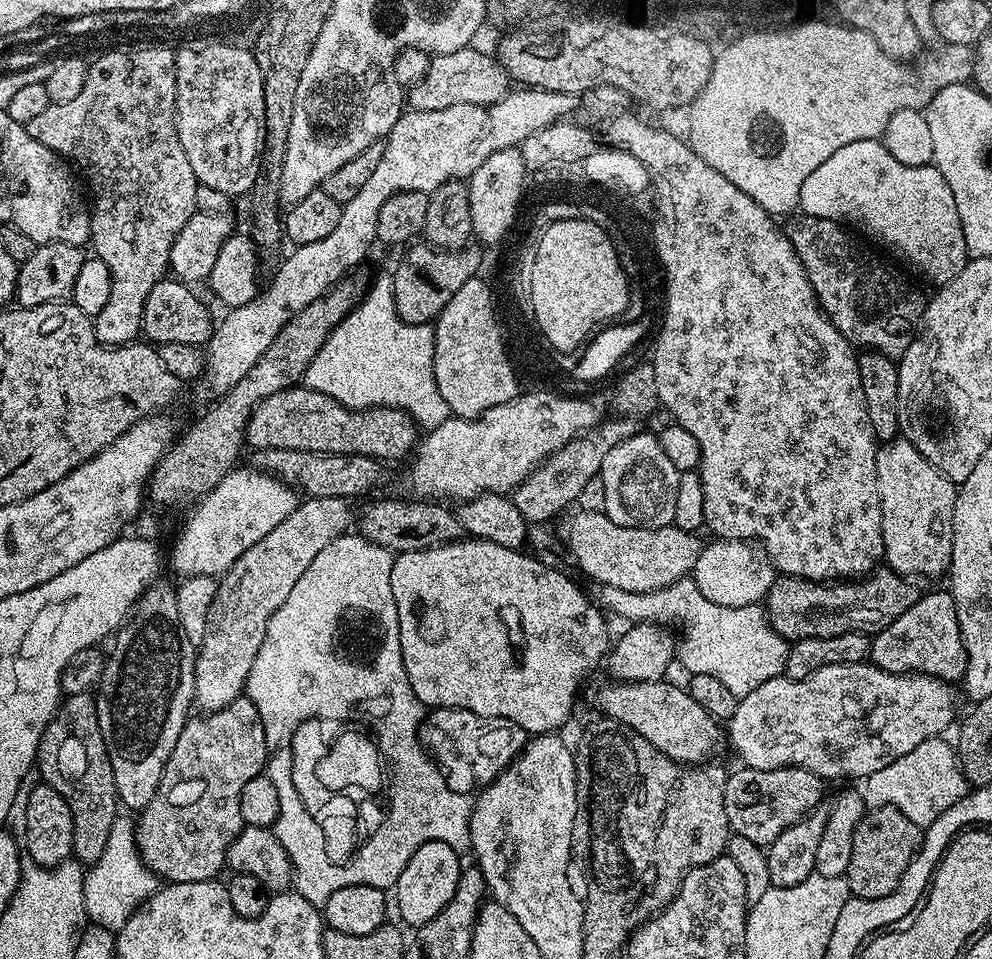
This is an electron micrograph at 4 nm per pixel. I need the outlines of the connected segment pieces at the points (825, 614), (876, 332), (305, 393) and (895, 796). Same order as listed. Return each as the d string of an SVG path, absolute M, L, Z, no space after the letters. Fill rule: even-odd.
M887 566L877 567L863 578L841 580L839 582L821 582L819 580L803 580L797 576L777 575L776 581L770 586L767 596L762 601L762 608L768 615L770 626L780 637L789 642L806 638L834 638L838 634L863 632L875 634L881 632L898 614L902 614L914 602L921 598L921 589L915 588L913 581L901 578L899 574Z
M803 214L797 215L796 218L792 225L787 225L788 241L794 246L806 270L806 278L816 295L816 303L828 321L853 346L861 344L859 346L861 349L881 352L893 358L903 356L904 351L908 349L914 329L921 323L924 315L925 297L920 297L886 261L879 260L870 249L863 248L858 241L852 240L853 233L846 230L845 225Z
M293 386L260 400L252 408L245 432L245 443L255 451L298 449L316 453L357 453L381 462L400 460L405 455L406 458L417 442L417 426L400 408L348 408L307 386Z
M933 738L914 746L914 750L902 754L898 762L890 762L890 766L878 770L878 774L863 777L862 784L865 809L896 808L921 830L950 810L970 788L960 768L957 749L953 745L951 748L944 738Z

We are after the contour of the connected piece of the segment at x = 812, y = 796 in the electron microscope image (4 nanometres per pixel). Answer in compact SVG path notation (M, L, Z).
M740 766L737 769L726 782L726 818L735 835L750 838L755 844L772 844L782 830L794 826L822 802L820 795L826 787L825 781L805 768L754 770Z

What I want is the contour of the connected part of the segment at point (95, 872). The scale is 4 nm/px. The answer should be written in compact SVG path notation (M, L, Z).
M128 814L117 815L113 825L110 826L105 850L102 851L101 857L92 862L84 873L84 904L87 919L91 923L110 930L113 934L119 932L122 925L136 913L136 909L156 893L158 887L158 878L145 866L140 857L140 851L136 845L136 826L133 817L124 815Z

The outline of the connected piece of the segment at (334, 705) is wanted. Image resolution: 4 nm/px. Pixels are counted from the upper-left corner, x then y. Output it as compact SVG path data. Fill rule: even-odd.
M345 534L338 537L334 542L330 542L330 546L326 546L326 550L322 550L322 554L318 554L318 558L314 558L314 562L310 562L310 566L306 570L306 574L302 574L302 578L298 578L298 583L294 586L294 590L290 590L290 598L286 598L286 602L282 602L282 606L278 606L278 610L270 618L270 622L266 626L266 634L262 638L262 644L258 650L258 654L254 658L254 664L250 666L248 680L246 683L247 699L252 700L254 706L258 710L258 714L262 718L262 726L266 734L266 742L268 743L269 757L282 758L286 752L285 745L288 744L289 735L292 733L292 726L296 724L304 716L314 716L316 714L316 722L326 722L328 718L334 718L336 724L336 716L338 716L338 728L343 730L345 734L354 734L354 722L358 722L361 730L370 727L371 735L378 738L378 742L384 747L387 761L390 762L390 779L392 782L392 809L387 815L388 823L384 828L374 833L371 843L364 849L364 853L358 854L356 860L348 860L346 864L350 864L350 872L348 874L340 874L326 864L324 860L324 840L322 834L318 830L316 824L312 824L312 820L308 818L308 814L304 814L298 796L293 796L294 788L286 788L287 794L281 794L278 798L278 806L280 807L280 816L276 819L274 831L279 836L282 846L286 850L286 854L292 863L292 874L294 877L294 890L298 894L302 894L302 898L306 898L306 902L317 906L323 906L330 898L330 894L334 894L334 890L342 890L342 886L358 886L356 876L360 876L360 857L368 856L368 872L372 872L372 886L385 890L395 889L398 878L402 874L402 870L406 870L406 862L410 862L410 858L414 854L414 850L418 850L418 846L422 846L426 842L446 842L446 846L450 846L450 850L461 854L467 853L472 846L470 838L470 818L472 817L473 801L469 799L463 792L455 792L454 790L445 791L447 785L444 776L440 773L436 766L436 761L428 755L427 748L424 747L419 735L421 727L424 723L426 715L425 705L412 693L410 682L406 678L404 663L400 661L402 658L402 650L400 646L400 631L398 630L398 606L394 606L394 594L390 590L390 570L392 569L393 553L386 551L382 546L371 544L369 540L365 540L359 534Z

